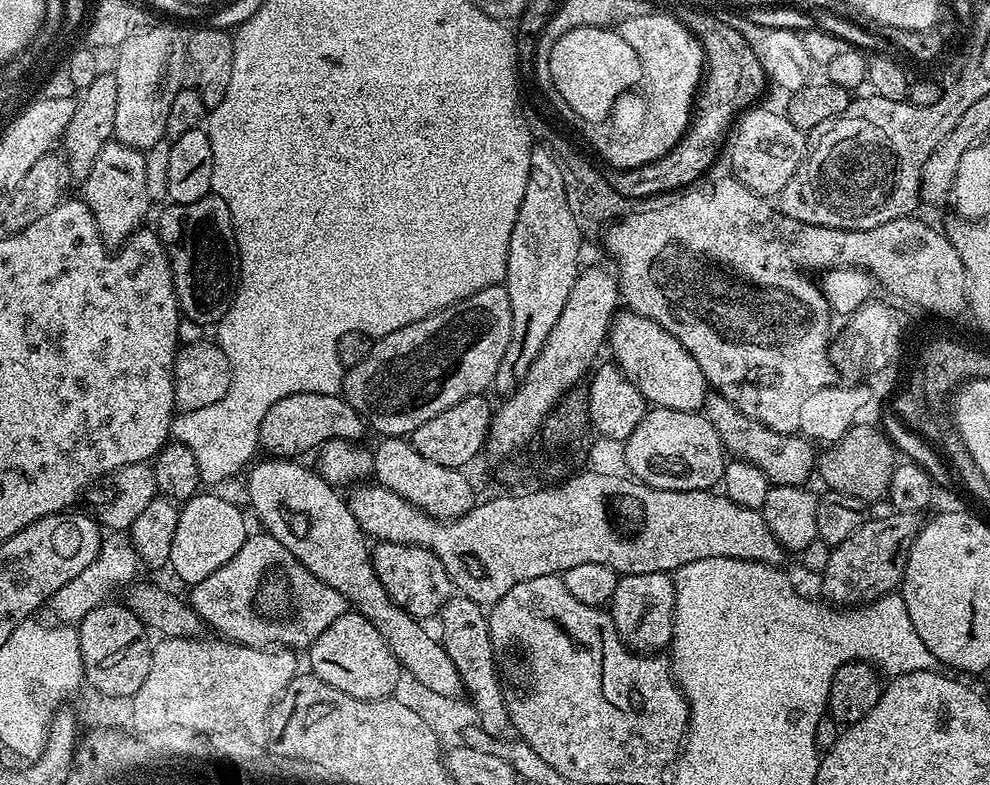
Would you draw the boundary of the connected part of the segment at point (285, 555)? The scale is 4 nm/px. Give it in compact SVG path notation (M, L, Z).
M263 530L257 533L249 535L226 566L191 585L192 593L187 593L186 599L205 625L216 631L213 633L234 644L265 650L273 646L307 649L334 618L349 611L350 605L334 586L314 578L282 542Z

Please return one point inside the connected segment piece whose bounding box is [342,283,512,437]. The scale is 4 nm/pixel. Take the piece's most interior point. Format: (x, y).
(411, 375)

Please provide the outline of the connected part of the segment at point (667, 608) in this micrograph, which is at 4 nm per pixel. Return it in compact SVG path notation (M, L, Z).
M667 572L621 575L610 601L612 621L625 644L633 650L664 650L672 643L676 587Z

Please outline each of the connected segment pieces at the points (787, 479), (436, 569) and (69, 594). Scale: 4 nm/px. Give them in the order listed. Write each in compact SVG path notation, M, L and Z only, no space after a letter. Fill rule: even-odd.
M719 394L709 395L704 402L703 415L718 430L718 438L722 438L725 453L731 454L735 459L752 463L758 470L765 473L772 484L785 484L786 486L807 485L808 475L813 475L818 464L818 452L805 437L787 432L775 432L757 420L751 420L742 410Z
M381 540L371 549L371 554L376 577L382 582L389 598L406 610L406 614L424 622L427 616L435 617L438 609L452 599L454 589L452 580L446 574L446 566L442 566L430 550L413 544Z
M105 535L101 539L100 553L96 556L96 560L90 562L90 566L86 566L86 570L82 570L82 574L78 574L78 578L70 578L70 582L66 582L66 586L62 586L62 590L58 590L52 595L50 609L52 608L53 614L56 615L53 617L69 626L79 625L80 620L86 618L86 614L90 614L90 610L94 610L111 597L108 596L111 592L118 591L117 593L119 593L121 590L127 589L128 585L137 579L136 571L141 571L141 568L138 554L127 535Z

